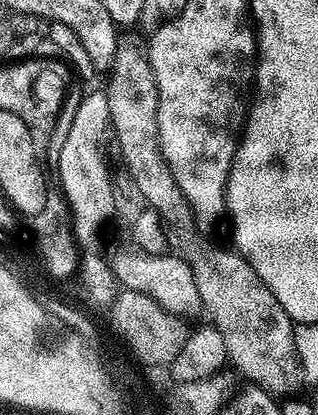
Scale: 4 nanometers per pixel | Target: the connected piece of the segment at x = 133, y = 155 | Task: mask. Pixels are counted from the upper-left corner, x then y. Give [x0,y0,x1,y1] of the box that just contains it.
[105,46,301,396]

